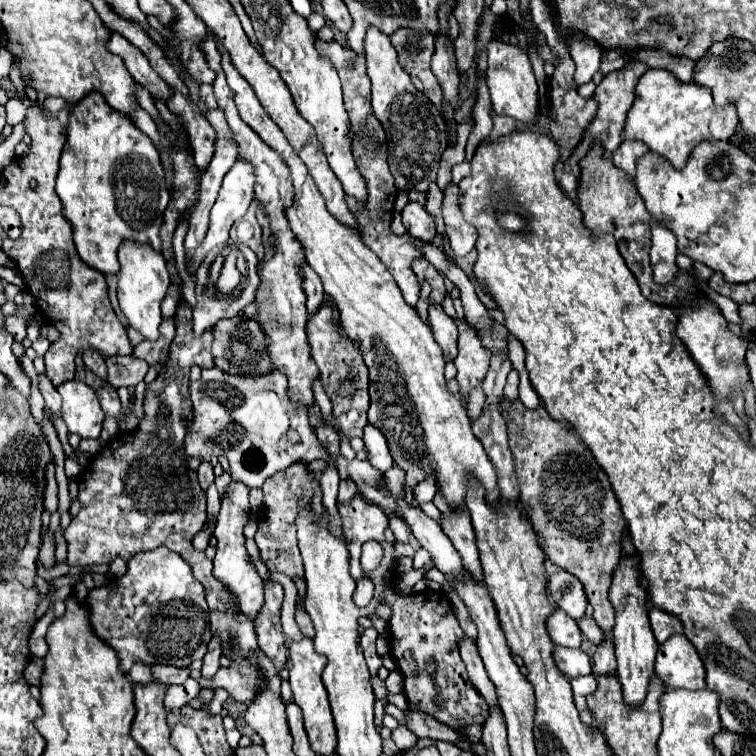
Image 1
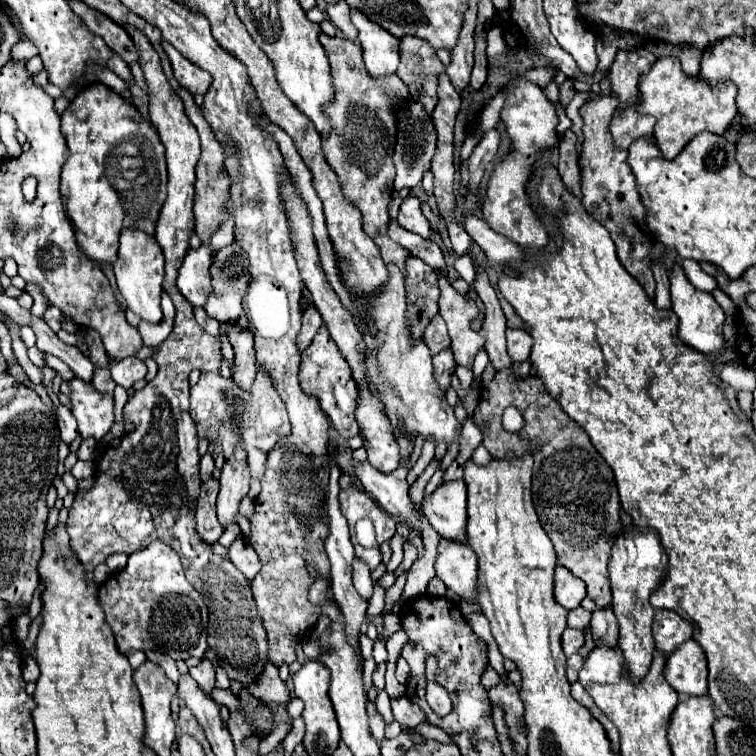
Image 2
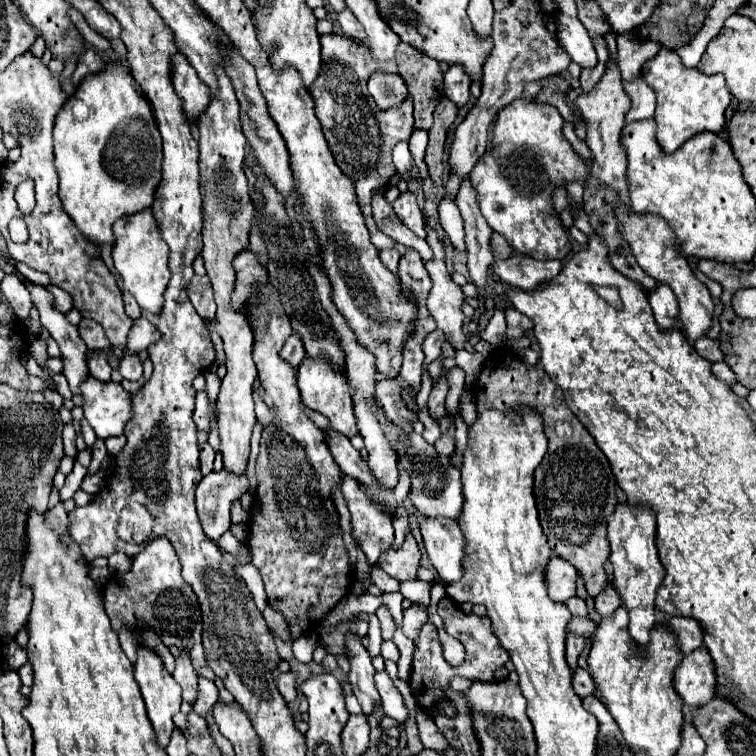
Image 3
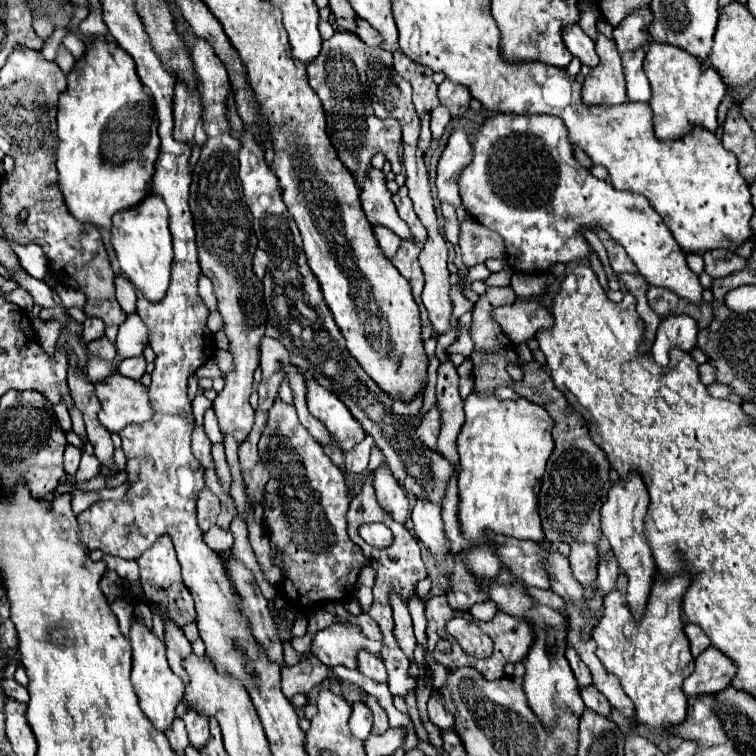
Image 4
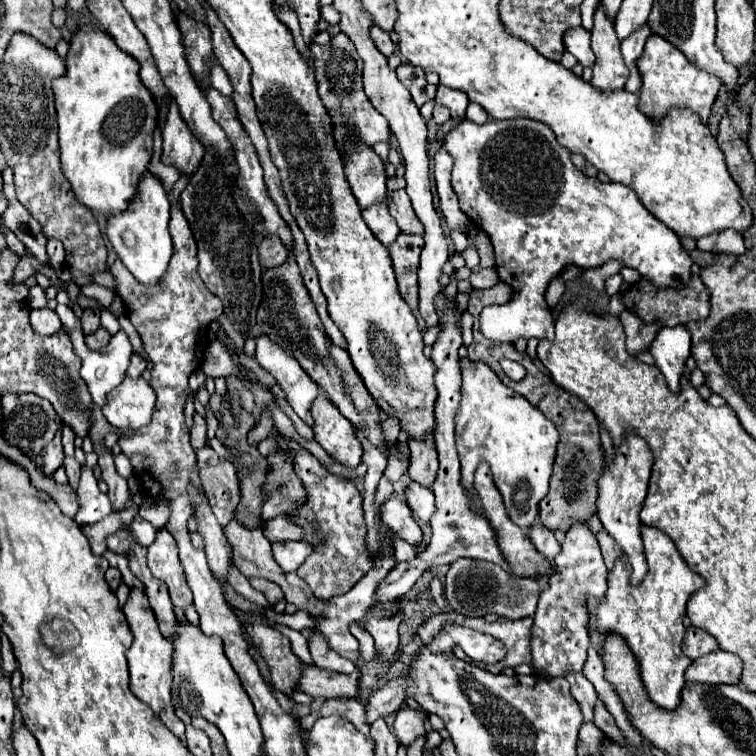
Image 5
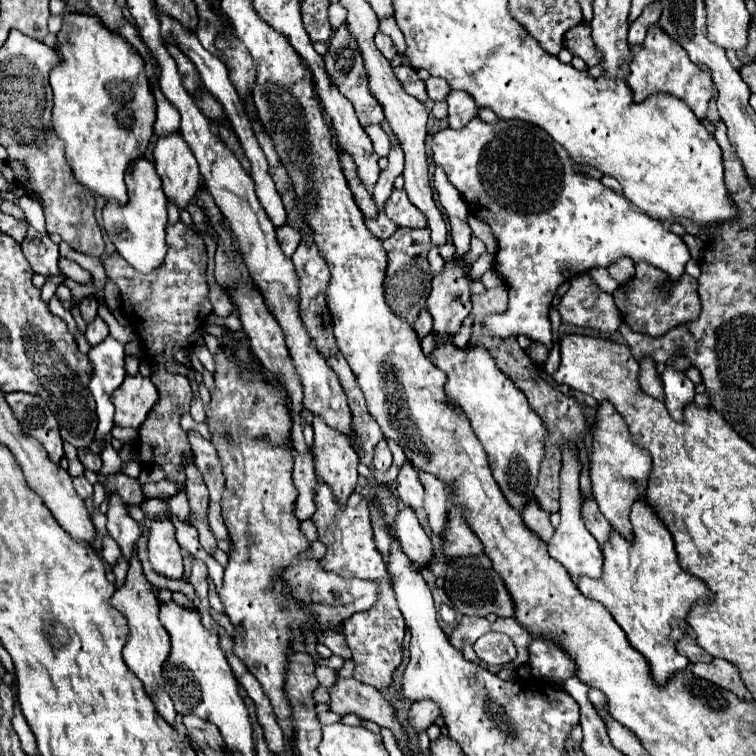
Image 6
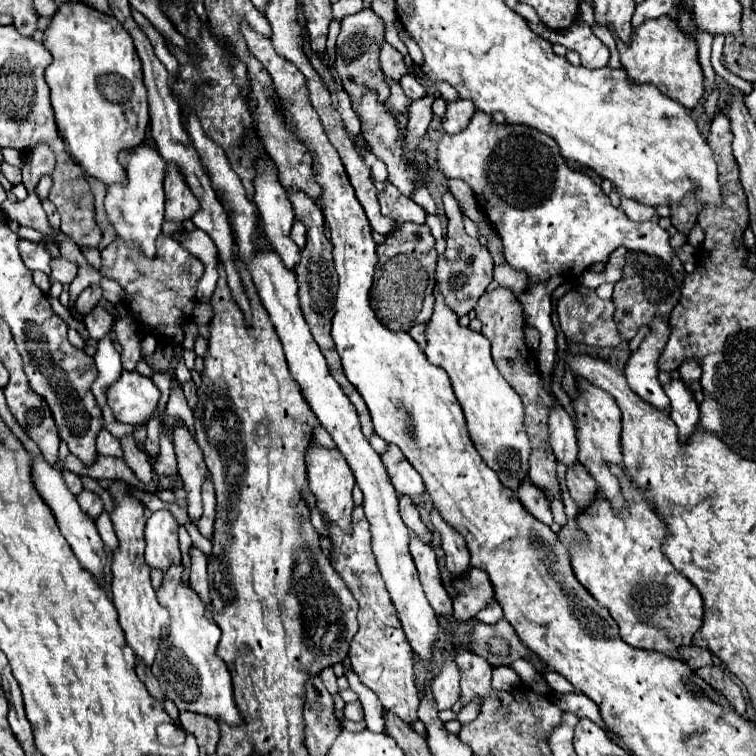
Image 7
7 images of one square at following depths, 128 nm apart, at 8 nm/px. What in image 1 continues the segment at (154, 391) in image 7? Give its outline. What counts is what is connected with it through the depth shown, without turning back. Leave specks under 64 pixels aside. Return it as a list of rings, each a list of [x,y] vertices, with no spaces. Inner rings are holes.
[[[82,380],[64,382],[58,386],[58,392],[64,400],[62,420],[68,430],[80,434],[82,438],[98,438],[106,414],[96,398],[96,392]]]

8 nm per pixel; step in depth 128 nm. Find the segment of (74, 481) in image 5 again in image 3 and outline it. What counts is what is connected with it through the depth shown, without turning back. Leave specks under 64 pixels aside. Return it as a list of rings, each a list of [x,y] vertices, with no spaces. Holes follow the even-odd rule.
[[[72,424],[64,428],[64,452],[66,452],[66,456],[70,456],[72,460],[76,460],[76,456],[78,456],[78,450],[76,450],[76,434],[74,434]]]

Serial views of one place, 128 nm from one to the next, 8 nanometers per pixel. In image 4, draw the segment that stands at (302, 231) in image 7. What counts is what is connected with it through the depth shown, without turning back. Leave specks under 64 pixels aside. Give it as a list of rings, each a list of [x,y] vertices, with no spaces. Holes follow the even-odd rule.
[[[258,250],[258,252],[256,252],[256,256],[254,256],[254,272],[256,272],[256,276],[258,276],[258,278],[262,278],[262,276],[264,276],[266,266],[268,266],[268,254],[266,254],[264,250]]]

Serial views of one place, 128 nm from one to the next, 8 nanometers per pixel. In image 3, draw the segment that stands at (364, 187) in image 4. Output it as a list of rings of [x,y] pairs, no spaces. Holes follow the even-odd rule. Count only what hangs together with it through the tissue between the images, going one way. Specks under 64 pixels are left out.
[[[374,192],[372,194],[372,214],[374,214],[374,220],[376,220],[376,226],[388,234],[394,242],[400,242],[408,248],[414,248],[424,260],[430,260],[432,258],[432,248],[428,246],[426,240],[418,238],[414,232],[410,232],[402,222],[400,218],[396,216],[392,204],[388,204],[384,192]]]

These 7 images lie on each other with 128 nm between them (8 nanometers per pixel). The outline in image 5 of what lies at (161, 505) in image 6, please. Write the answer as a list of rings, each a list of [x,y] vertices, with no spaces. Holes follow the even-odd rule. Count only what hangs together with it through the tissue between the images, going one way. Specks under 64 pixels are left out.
[[[132,506],[132,508],[126,508],[122,510],[120,514],[112,512],[110,516],[106,516],[104,520],[96,522],[96,524],[90,524],[90,526],[82,526],[82,532],[88,536],[88,542],[92,546],[92,552],[94,554],[104,554],[106,552],[106,540],[110,534],[114,534],[116,530],[120,530],[122,526],[128,526],[136,514],[138,514],[139,507]]]

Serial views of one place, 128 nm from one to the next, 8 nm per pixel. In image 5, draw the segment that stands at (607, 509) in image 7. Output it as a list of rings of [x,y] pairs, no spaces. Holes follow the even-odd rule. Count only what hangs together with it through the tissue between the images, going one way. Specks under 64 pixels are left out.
[[[642,524],[642,538],[646,546],[646,562],[648,572],[638,586],[630,584],[632,568],[622,554],[616,560],[612,572],[608,574],[608,590],[602,598],[588,600],[588,614],[590,614],[590,638],[592,646],[598,650],[602,646],[602,634],[612,630],[618,632],[636,654],[640,662],[640,676],[648,690],[648,696],[654,704],[674,710],[680,704],[680,692],[684,688],[684,672],[692,664],[688,656],[684,656],[680,644],[686,632],[684,616],[686,616],[686,602],[690,594],[700,590],[706,580],[692,572],[684,558],[672,544],[664,532],[658,528],[650,528]]]

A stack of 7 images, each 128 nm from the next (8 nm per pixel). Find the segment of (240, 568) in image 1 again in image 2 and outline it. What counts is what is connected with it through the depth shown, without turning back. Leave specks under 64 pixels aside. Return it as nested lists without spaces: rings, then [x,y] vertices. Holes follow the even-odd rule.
[[[236,448],[232,458],[228,458],[222,466],[220,476],[220,494],[218,494],[218,516],[224,526],[236,522],[238,504],[248,494],[250,484],[250,468],[246,462],[246,452]]]

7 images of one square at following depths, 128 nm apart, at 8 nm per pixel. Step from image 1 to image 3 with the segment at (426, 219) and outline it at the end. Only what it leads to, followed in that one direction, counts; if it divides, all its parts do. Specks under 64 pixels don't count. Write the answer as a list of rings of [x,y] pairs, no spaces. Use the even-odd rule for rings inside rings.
[[[406,190],[402,192],[396,200],[394,200],[394,210],[398,214],[398,218],[420,238],[426,238],[426,224],[424,224],[424,216],[422,216],[422,210],[416,202],[416,196]]]

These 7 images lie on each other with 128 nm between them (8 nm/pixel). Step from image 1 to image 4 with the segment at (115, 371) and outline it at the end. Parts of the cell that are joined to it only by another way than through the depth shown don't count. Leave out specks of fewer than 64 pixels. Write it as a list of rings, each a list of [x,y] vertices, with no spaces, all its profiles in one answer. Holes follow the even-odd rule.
[[[140,356],[140,358],[128,358],[128,360],[120,362],[118,372],[124,374],[124,376],[128,376],[128,378],[132,378],[132,380],[140,380],[142,374],[146,372],[146,360],[144,360],[144,356]]]

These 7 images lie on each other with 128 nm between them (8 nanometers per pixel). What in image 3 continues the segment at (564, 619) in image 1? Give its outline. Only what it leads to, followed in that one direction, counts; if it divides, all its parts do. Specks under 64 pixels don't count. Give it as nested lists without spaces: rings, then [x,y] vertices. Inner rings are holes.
[[[568,636],[566,640],[566,660],[568,660],[568,666],[574,670],[578,666],[578,656],[582,654],[584,650],[584,640],[578,638],[578,636]]]

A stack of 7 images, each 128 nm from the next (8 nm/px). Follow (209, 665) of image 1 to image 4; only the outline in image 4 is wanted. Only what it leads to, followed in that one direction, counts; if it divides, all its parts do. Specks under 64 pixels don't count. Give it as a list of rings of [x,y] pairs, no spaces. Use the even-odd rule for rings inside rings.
[[[186,710],[186,714],[182,716],[184,724],[186,724],[186,730],[188,730],[188,740],[190,740],[190,746],[194,746],[196,750],[202,750],[210,738],[210,732],[208,732],[208,718],[206,716],[200,716],[192,710]]]

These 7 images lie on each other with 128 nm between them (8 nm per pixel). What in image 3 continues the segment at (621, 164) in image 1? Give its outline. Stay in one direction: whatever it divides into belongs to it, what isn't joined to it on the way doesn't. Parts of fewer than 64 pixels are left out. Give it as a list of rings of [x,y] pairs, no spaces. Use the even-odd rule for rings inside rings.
[[[638,76],[634,80],[622,80],[622,86],[632,100],[632,108],[626,114],[626,122],[652,118],[656,108],[656,96],[654,96],[654,90],[644,82],[644,78]]]

